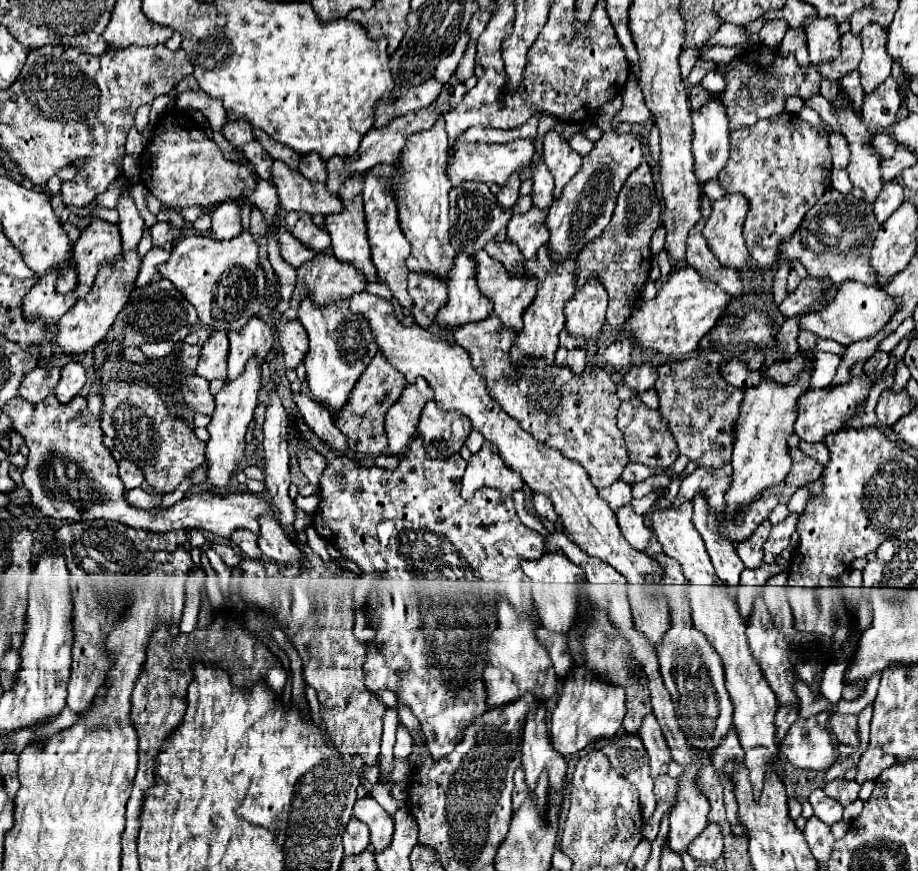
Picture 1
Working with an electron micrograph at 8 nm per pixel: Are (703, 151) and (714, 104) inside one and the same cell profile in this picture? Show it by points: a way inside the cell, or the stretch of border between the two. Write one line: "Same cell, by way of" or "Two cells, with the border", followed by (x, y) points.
Same cell, by way of (706, 146)

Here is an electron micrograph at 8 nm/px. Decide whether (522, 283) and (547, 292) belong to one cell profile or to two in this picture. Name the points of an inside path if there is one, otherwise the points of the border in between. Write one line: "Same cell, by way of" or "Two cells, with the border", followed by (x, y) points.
Two cells, with the border (517, 334), (522, 330), (523, 316), (530, 303), (534, 300), (538, 286), (537, 277), (529, 274), (524, 265)

